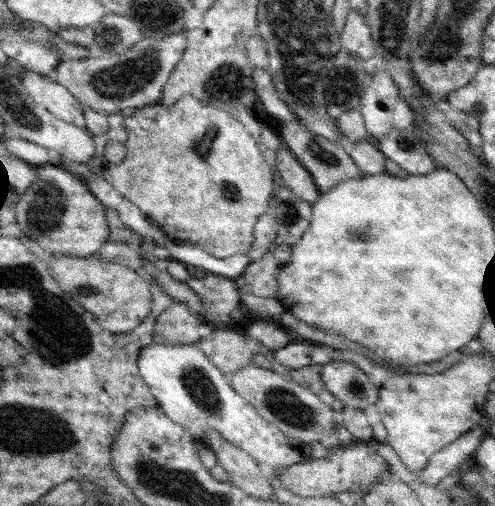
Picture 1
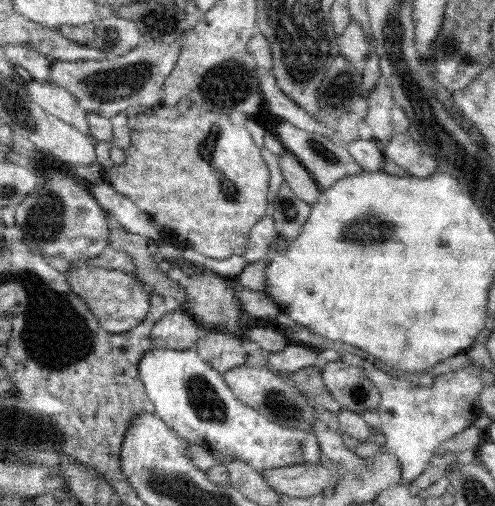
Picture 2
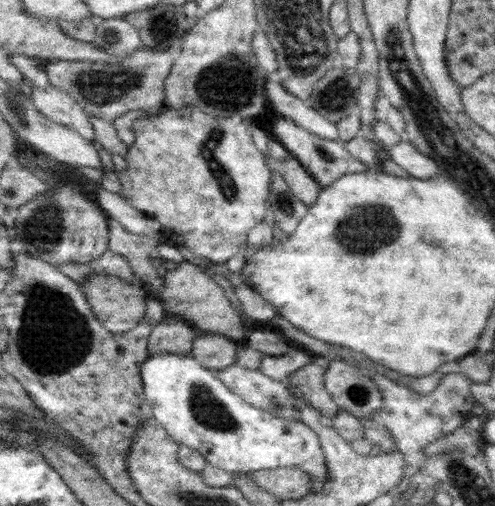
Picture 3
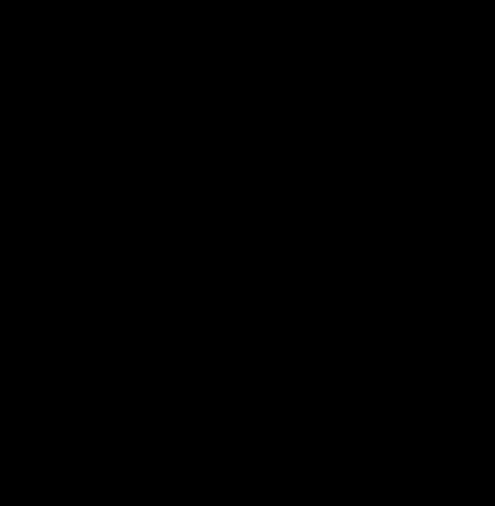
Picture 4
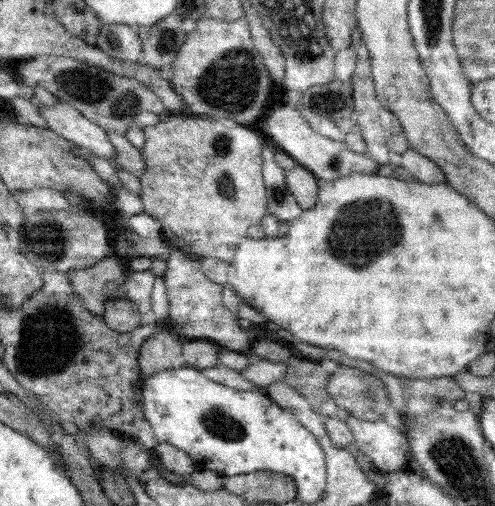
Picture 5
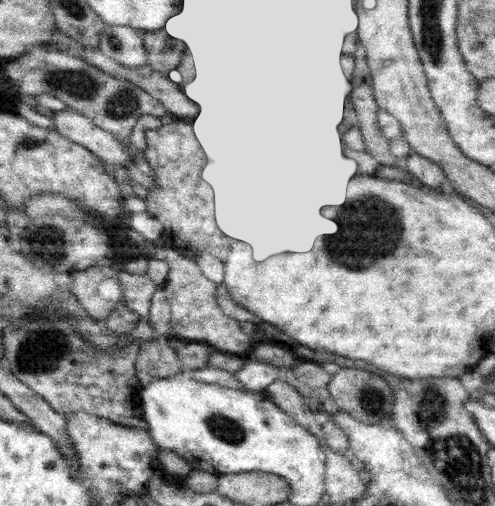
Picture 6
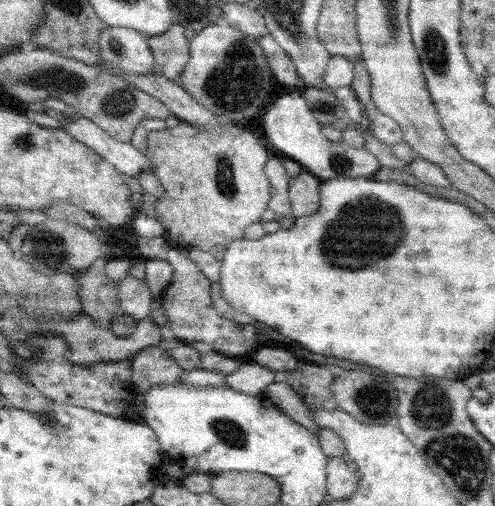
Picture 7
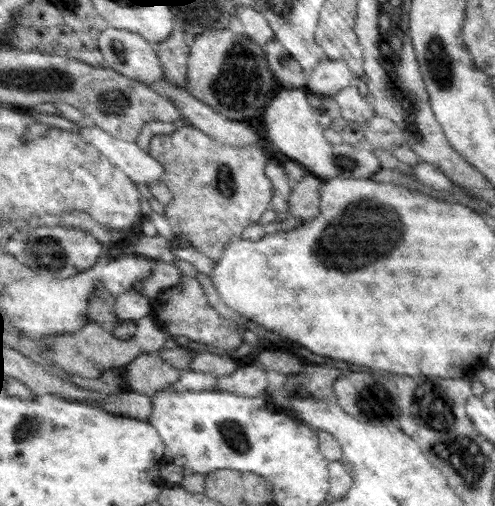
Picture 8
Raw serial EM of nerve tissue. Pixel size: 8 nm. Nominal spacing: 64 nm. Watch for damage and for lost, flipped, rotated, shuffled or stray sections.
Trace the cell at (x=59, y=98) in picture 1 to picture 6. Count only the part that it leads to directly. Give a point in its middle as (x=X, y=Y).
(x=71, y=124)

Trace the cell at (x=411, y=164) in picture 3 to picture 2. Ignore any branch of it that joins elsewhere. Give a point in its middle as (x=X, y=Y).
(x=403, y=151)

